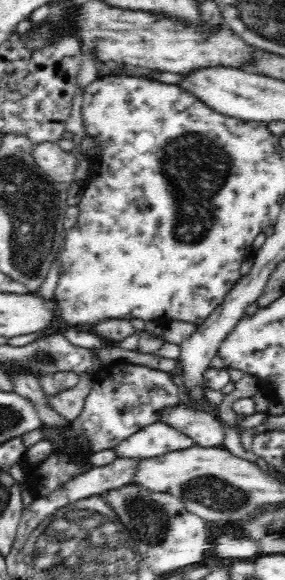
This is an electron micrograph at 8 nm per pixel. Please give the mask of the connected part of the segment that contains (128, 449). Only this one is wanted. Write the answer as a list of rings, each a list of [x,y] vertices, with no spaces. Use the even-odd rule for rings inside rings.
[[[157,422],[137,431],[114,449],[120,459],[144,460],[194,446],[192,438],[166,423]]]

